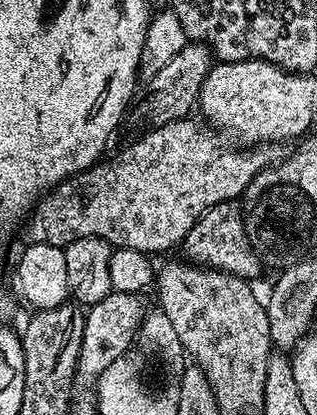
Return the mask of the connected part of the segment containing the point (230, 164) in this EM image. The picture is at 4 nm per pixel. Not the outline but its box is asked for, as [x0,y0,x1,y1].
[28,118,286,256]

